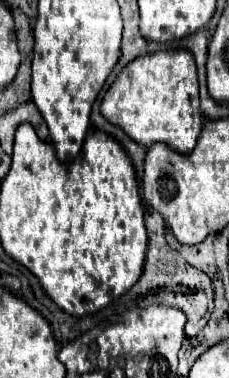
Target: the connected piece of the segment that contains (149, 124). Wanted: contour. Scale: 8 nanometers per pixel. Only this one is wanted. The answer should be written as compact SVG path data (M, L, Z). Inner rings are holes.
M171 50L135 58L107 90L101 114L143 148L161 142L181 154L191 152L203 126L193 54L189 50Z

